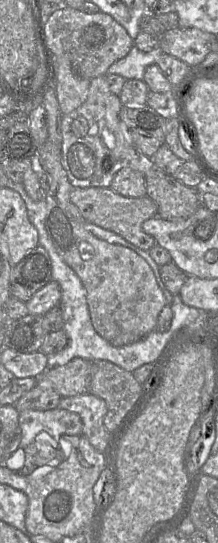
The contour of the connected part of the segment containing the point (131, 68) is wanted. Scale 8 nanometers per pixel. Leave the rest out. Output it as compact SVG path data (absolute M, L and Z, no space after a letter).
M134 45L124 58L108 68L107 73L122 76L126 80L143 80L147 67L156 64L162 54L161 48L145 53Z

